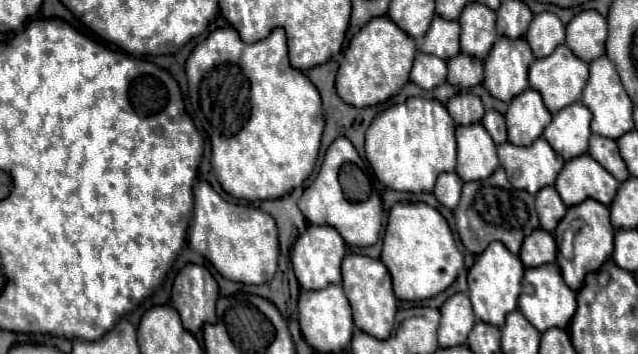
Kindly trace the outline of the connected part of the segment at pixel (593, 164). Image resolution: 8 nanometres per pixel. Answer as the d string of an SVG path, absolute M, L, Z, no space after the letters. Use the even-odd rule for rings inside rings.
M590 155L576 157L564 165L556 179L556 191L566 207L580 205L584 199L596 199L610 205L618 191L618 181Z

